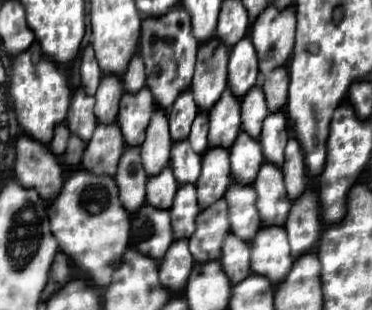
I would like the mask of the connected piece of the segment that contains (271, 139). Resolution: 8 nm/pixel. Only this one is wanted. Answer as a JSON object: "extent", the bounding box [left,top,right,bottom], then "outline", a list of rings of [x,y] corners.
{"extent":[261,113,289,167],"outline":[[[271,113],[265,123],[263,123],[263,133],[261,133],[261,147],[267,163],[273,163],[277,167],[283,165],[285,161],[285,145],[289,139],[287,131],[287,117],[285,113]]]}

